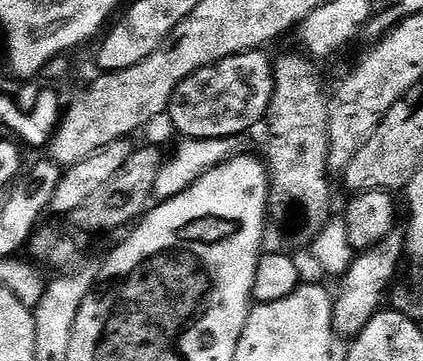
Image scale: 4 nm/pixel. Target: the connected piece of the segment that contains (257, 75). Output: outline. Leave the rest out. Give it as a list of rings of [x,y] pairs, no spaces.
[[[267,49],[247,50],[241,54],[230,56],[226,60],[218,60],[218,64],[210,64],[194,76],[188,77],[178,84],[174,96],[168,105],[167,121],[172,121],[172,126],[184,140],[218,140],[219,138],[240,138],[247,130],[252,130],[256,125],[263,123],[268,116],[270,100],[274,96],[276,83],[276,67],[273,55],[268,55]]]

